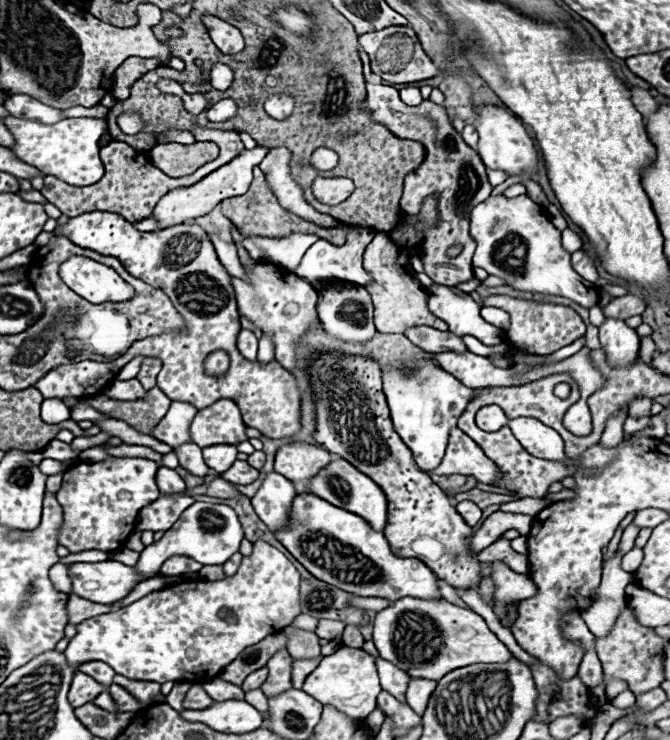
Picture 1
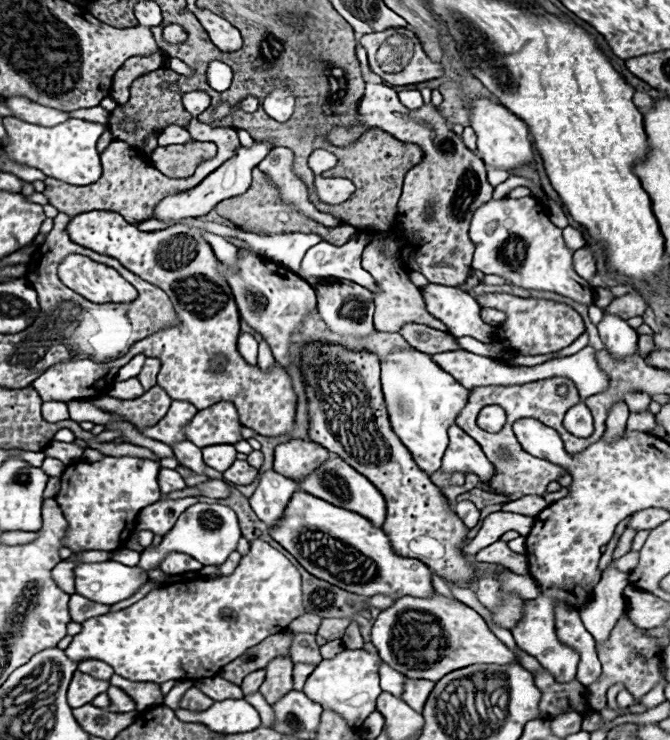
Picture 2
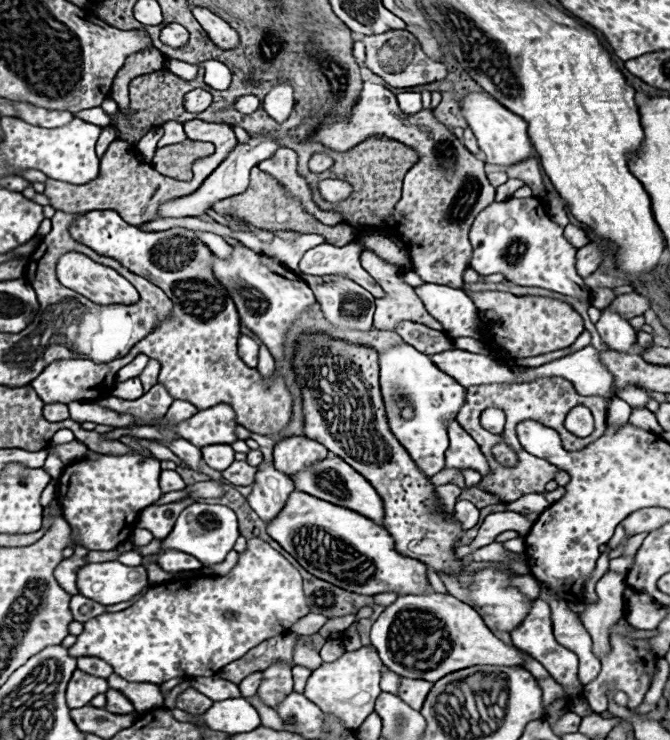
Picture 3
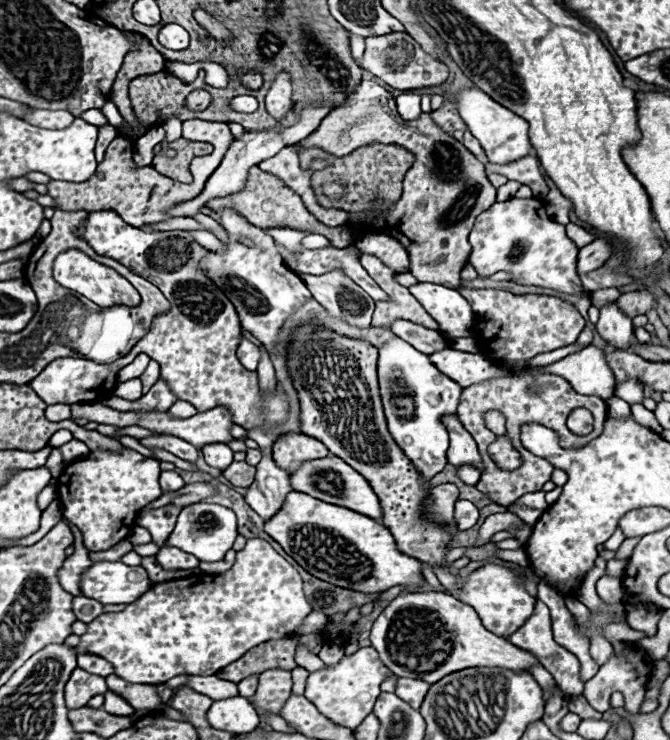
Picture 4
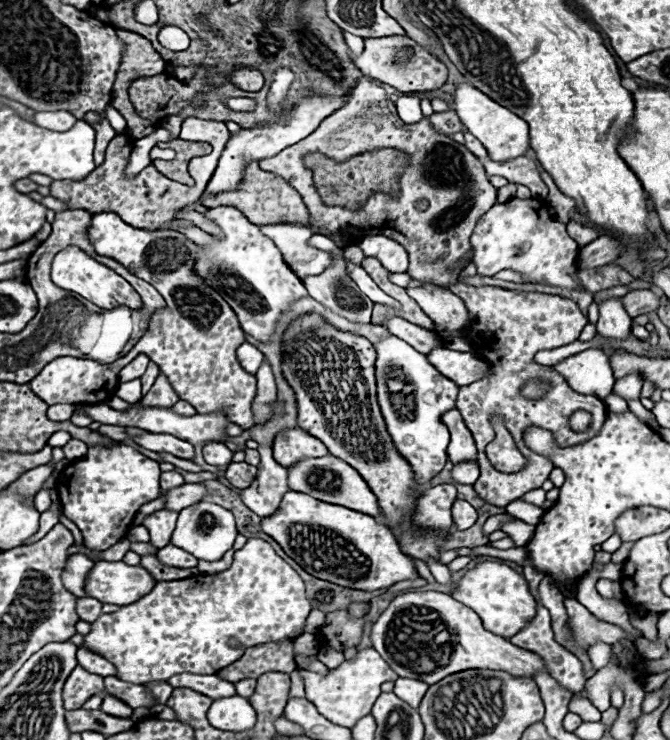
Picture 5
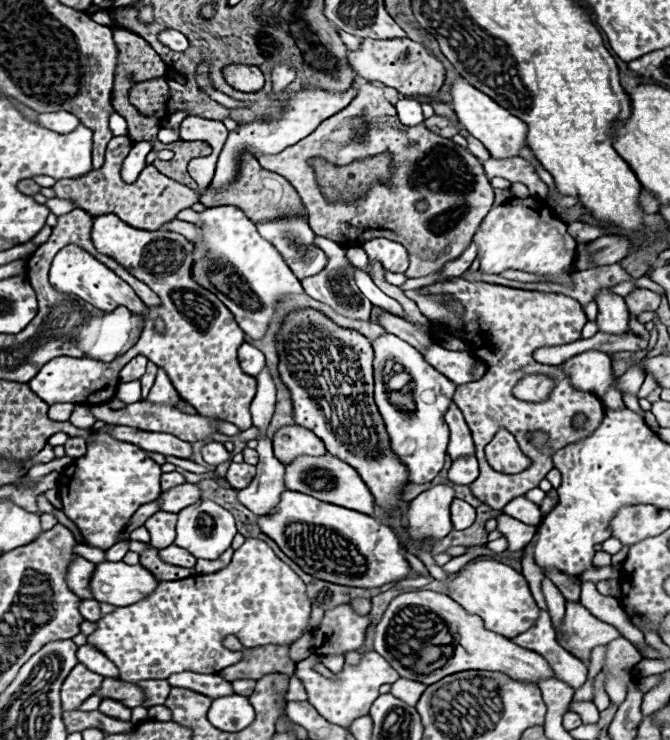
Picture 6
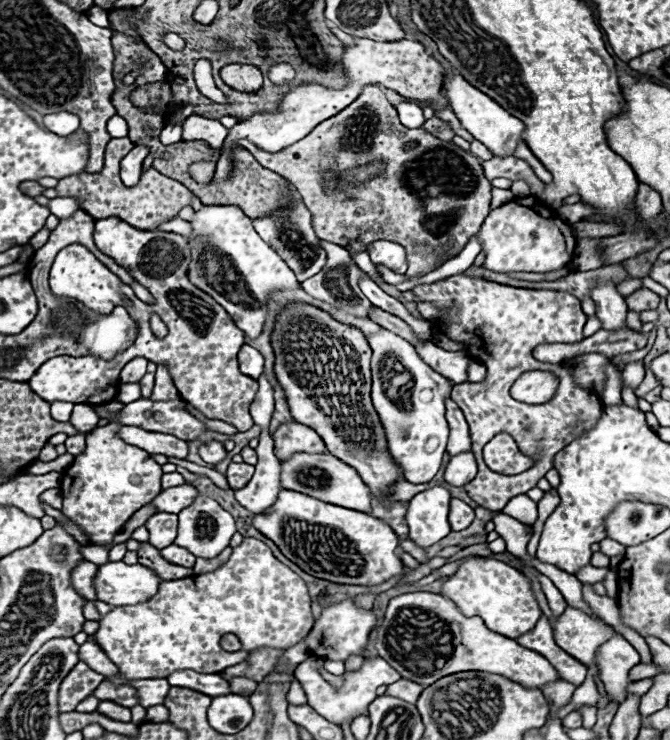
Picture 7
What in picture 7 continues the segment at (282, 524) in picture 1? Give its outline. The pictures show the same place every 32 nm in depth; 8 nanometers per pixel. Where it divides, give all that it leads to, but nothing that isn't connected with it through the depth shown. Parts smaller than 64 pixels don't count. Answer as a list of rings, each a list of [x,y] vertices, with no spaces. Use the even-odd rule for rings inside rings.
[[[262,430],[260,444],[256,448],[258,464],[256,474],[252,480],[242,488],[236,490],[236,500],[254,514],[264,514],[276,502],[276,494],[280,494],[280,460],[274,456],[274,440],[270,438],[268,430]]]

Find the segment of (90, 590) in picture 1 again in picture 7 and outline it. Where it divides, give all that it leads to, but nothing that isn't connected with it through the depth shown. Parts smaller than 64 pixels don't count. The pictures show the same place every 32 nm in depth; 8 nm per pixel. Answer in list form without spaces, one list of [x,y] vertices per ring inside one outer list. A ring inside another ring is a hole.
[[[106,562],[98,566],[94,576],[96,600],[112,606],[128,606],[144,602],[154,596],[160,586],[160,578],[142,564]]]

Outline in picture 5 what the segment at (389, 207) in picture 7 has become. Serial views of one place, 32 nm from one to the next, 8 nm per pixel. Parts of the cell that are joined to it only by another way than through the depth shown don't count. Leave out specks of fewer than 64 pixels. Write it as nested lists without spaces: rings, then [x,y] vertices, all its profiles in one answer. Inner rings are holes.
[[[362,80],[354,88],[350,100],[340,110],[324,118],[308,138],[284,148],[272,158],[260,160],[260,168],[284,178],[294,190],[298,190],[316,226],[328,232],[342,230],[350,234],[352,240],[376,234],[398,240],[410,254],[410,276],[438,286],[450,286],[460,280],[452,266],[460,264],[468,254],[470,234],[478,218],[496,204],[496,188],[486,178],[482,162],[462,144],[434,130],[426,116],[416,124],[400,122],[394,102],[388,100],[384,88],[372,80]],[[384,146],[402,150],[412,158],[410,166],[402,174],[398,198],[376,192],[360,210],[324,206],[320,202],[312,182],[312,170],[302,164],[304,154],[316,150],[328,158],[346,160]]]

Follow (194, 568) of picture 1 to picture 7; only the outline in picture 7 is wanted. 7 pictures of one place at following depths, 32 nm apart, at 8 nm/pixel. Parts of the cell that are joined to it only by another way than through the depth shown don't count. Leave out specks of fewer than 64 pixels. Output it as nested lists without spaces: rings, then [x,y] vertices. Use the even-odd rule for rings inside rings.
[[[176,544],[162,548],[162,550],[160,550],[160,556],[162,556],[166,562],[176,564],[176,566],[184,566],[184,568],[192,568],[192,566],[194,566],[194,560],[196,560],[188,550],[184,550],[184,548],[176,546]]]

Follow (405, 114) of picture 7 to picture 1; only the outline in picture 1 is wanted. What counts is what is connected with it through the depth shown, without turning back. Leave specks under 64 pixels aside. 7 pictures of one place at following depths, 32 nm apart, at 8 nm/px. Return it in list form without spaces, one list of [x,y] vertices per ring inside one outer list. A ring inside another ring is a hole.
[[[414,86],[400,90],[400,98],[402,98],[402,100],[408,104],[408,106],[418,106],[418,104],[422,102],[422,94],[420,94],[420,88],[414,88]]]

